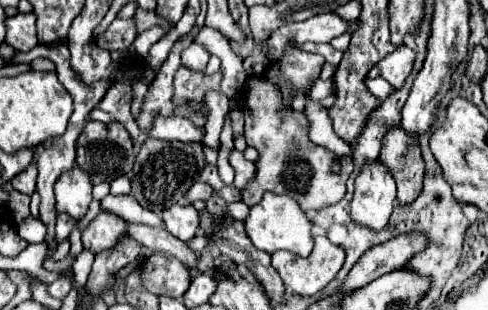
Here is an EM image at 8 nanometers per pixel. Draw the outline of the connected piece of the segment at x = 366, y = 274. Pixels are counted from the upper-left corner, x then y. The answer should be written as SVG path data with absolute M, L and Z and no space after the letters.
M396 236L394 240L370 248L370 252L366 252L362 260L358 260L358 264L350 270L350 276L346 276L340 292L360 288L382 274L398 270L410 256L414 256L414 252L418 252L418 248L422 248L422 244L424 236Z

